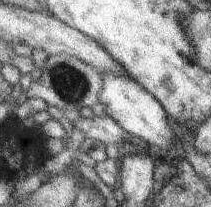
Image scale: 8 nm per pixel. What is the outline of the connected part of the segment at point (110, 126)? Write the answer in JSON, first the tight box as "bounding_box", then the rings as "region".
{"bounding_box":[74,114,128,145],"region":[[[79,114],[76,115],[74,129],[80,131],[80,135],[88,137],[90,140],[98,141],[102,145],[120,145],[121,141],[126,141],[128,134],[122,131],[118,124],[108,116],[91,116],[85,118]]]}

